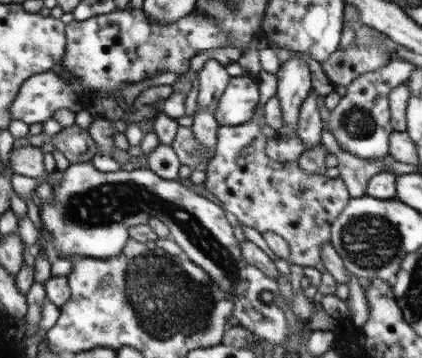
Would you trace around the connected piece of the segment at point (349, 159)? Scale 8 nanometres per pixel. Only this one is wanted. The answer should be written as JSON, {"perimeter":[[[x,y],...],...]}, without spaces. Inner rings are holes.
{"perimeter":[[[322,127],[322,145],[331,145],[331,154],[338,159],[339,178],[345,182],[351,198],[367,196],[367,183],[375,174],[388,170],[386,158],[360,158],[341,149],[336,139]]]}

